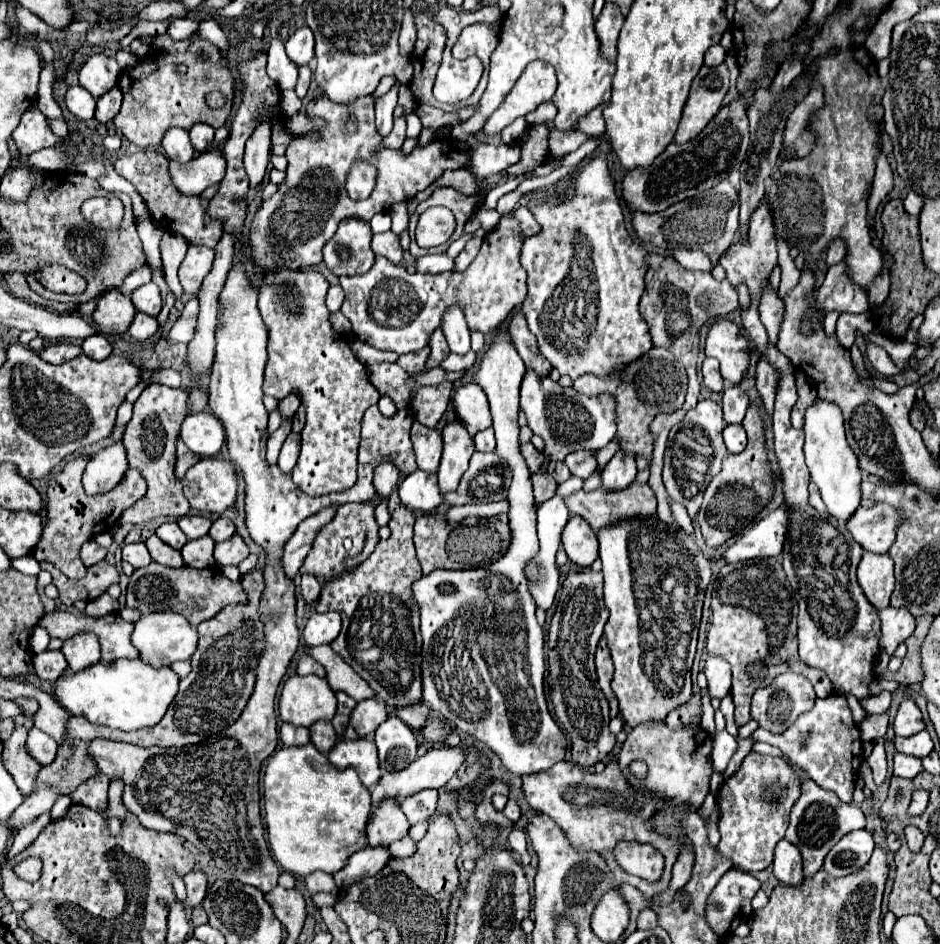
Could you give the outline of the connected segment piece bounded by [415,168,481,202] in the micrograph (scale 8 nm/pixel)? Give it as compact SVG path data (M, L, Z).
M459 168L459 170L447 170L443 176L439 176L431 186L427 186L423 192L419 192L415 198L421 202L425 200L437 186L451 186L463 194L477 194L477 190L481 188L479 184L473 182L471 174L465 170L465 168Z

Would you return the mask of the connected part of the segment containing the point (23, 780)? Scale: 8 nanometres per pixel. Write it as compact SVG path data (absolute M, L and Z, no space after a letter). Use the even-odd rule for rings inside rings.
M23 726L15 728L11 738L7 738L3 742L5 744L3 760L5 760L9 774L13 776L15 784L17 784L17 788L21 790L21 794L29 796L35 786L41 766L25 752L25 738L27 738L27 730Z

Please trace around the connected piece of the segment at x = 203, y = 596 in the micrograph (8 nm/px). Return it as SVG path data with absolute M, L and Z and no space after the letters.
M151 562L145 568L137 568L129 580L127 588L127 608L137 608L143 614L171 610L183 614L193 626L213 618L227 604L245 602L245 592L239 582L231 582L217 568L195 570L189 566L167 568L157 562Z

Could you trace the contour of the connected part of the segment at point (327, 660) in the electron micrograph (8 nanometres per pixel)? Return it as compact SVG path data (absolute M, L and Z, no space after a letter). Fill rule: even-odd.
M325 646L311 648L309 656L313 656L317 662L321 662L325 666L327 682L335 692L343 690L357 702L377 696L377 694L373 694L373 688L349 664L345 664L343 658L339 654L335 654L331 648L325 648Z

